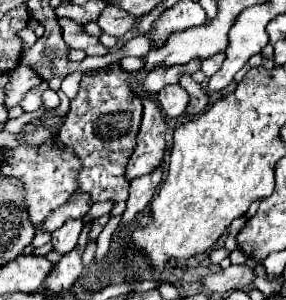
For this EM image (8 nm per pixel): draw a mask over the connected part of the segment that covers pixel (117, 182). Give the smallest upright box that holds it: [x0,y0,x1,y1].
[57,67,141,203]

